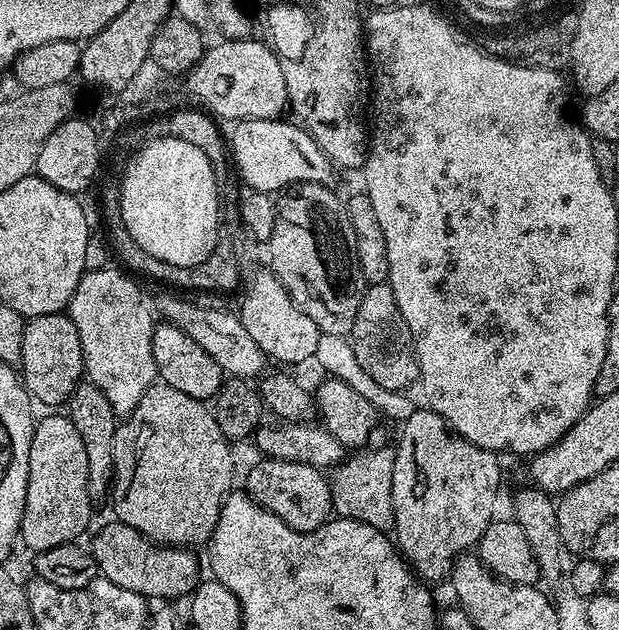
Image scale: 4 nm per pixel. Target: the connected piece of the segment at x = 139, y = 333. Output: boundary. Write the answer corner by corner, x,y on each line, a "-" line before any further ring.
112,270
86,271
70,299
68,314
80,333
85,378
104,393
115,416
133,416
146,390
158,379
152,353
155,326
135,280
121,270

